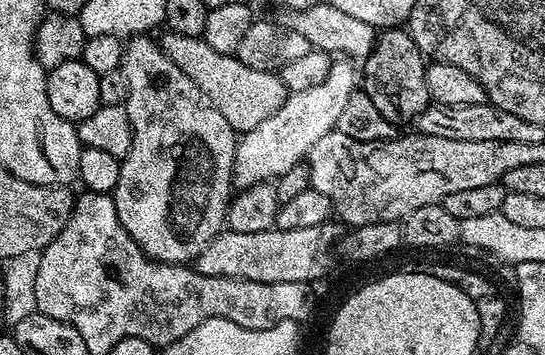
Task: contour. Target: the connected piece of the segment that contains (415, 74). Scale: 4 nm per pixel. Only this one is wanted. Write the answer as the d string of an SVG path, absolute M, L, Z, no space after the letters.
M387 27L377 34L372 51L364 58L360 73L366 76L364 91L372 103L376 103L376 111L384 115L384 119L401 123L409 119L416 119L420 111L424 111L431 104L426 83L427 62L422 52L416 47L409 32L402 27Z

